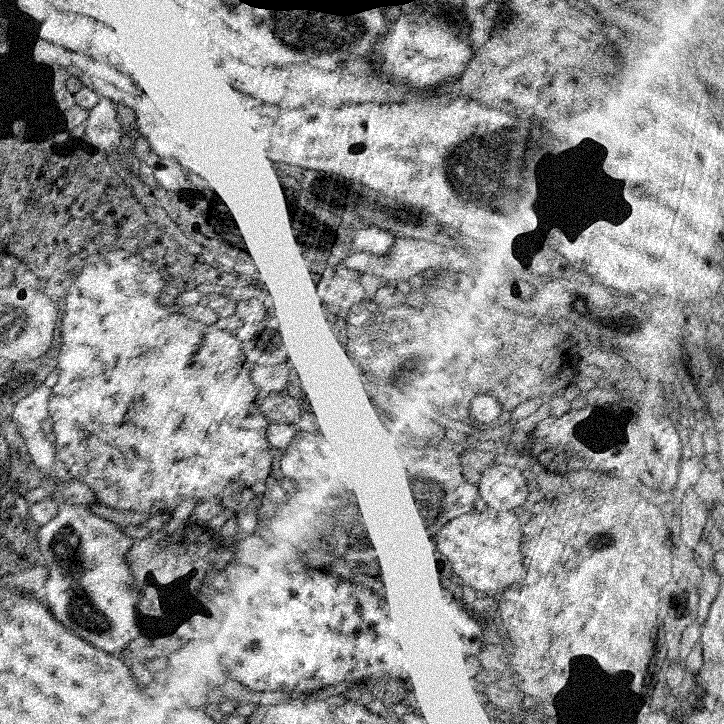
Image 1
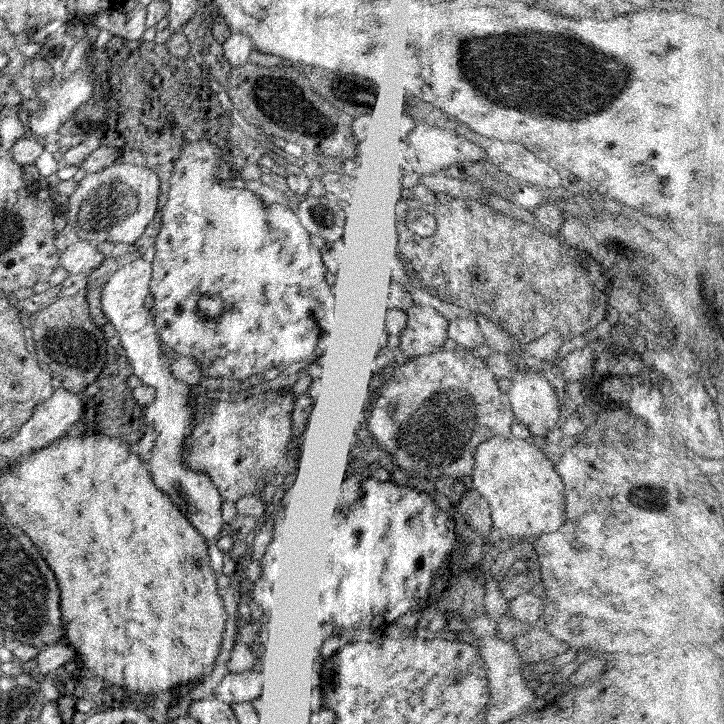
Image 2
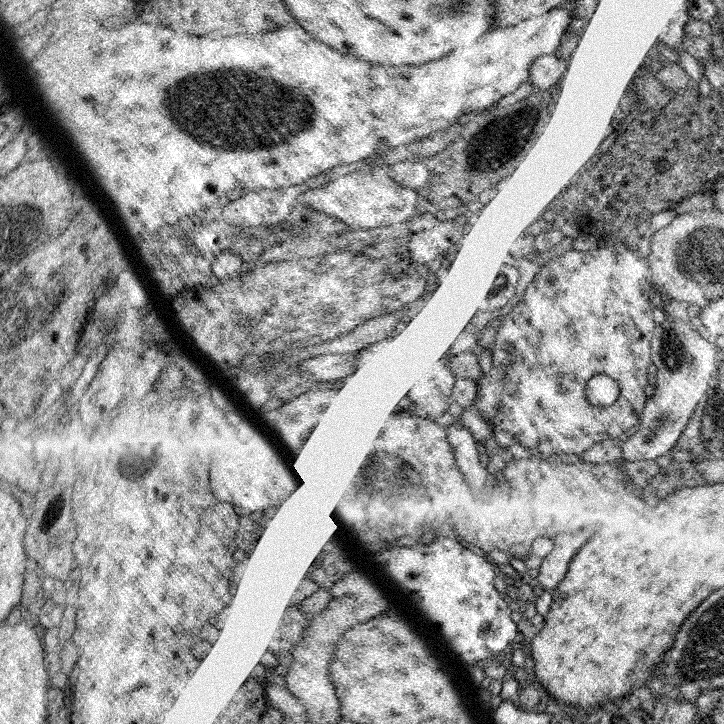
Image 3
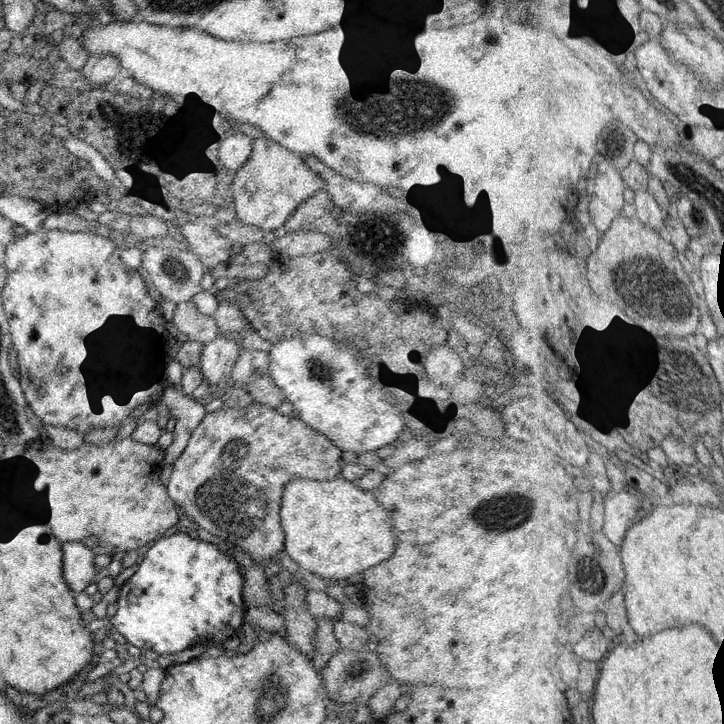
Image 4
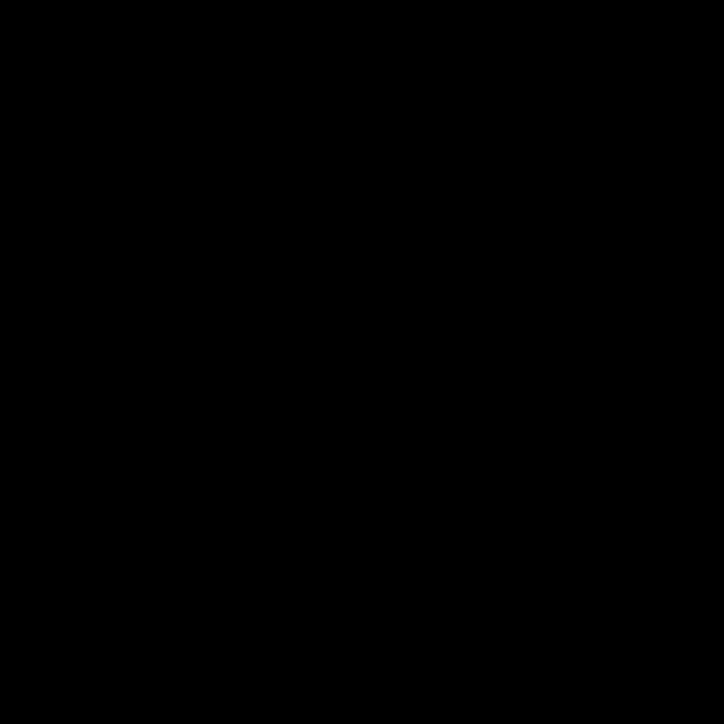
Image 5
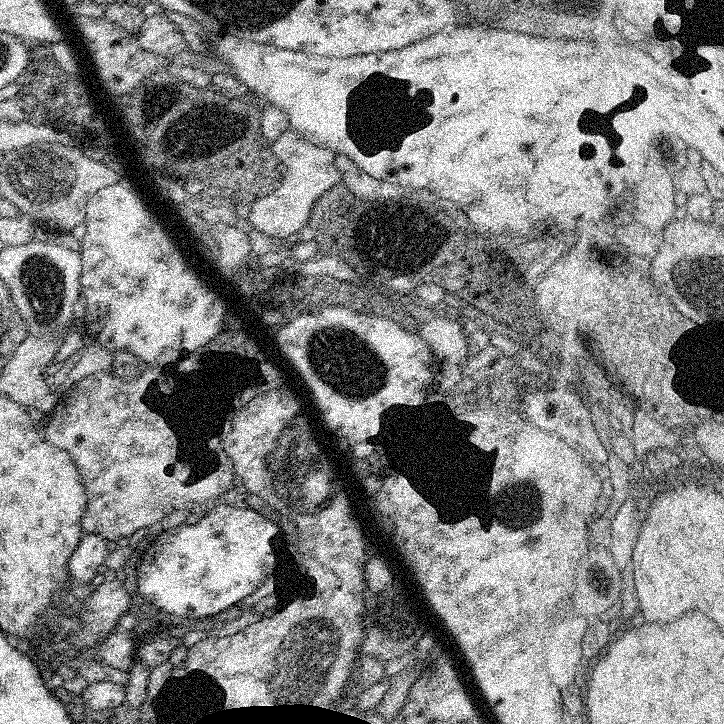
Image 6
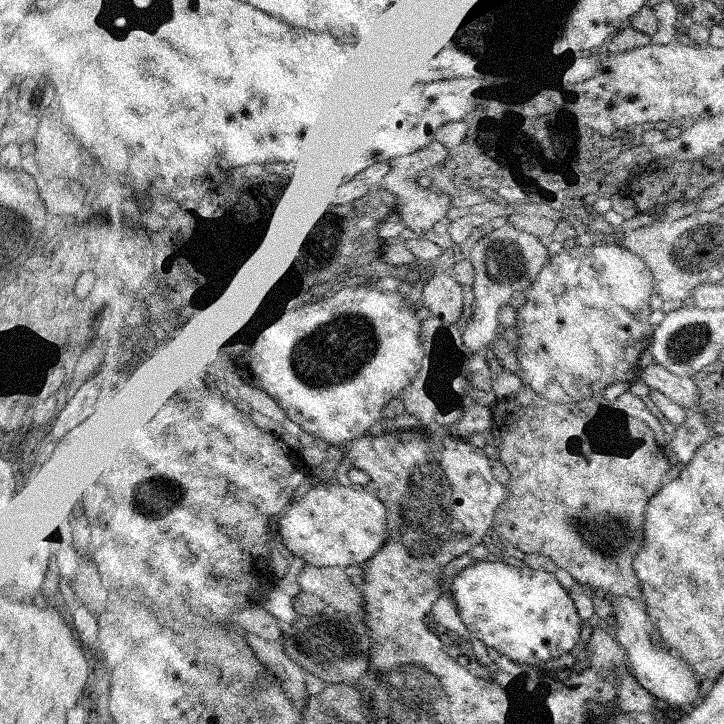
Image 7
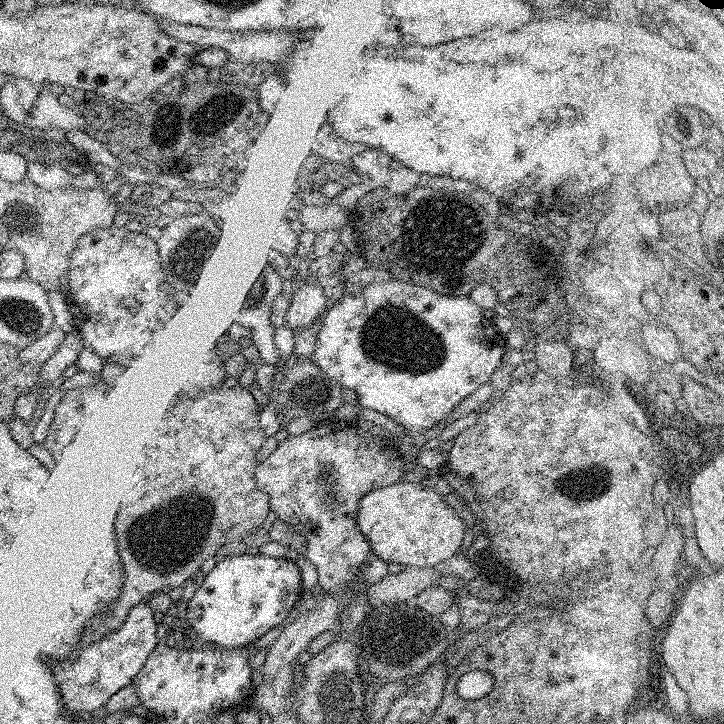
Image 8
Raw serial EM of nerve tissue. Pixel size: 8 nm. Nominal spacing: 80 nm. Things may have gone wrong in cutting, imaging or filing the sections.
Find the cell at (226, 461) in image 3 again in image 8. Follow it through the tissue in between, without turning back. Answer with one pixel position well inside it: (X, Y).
(405, 525)

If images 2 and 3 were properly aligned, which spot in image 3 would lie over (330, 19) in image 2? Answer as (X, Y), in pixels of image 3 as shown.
(451, 74)

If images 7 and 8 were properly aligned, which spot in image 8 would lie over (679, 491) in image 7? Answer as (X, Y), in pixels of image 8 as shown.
(29, 469)

